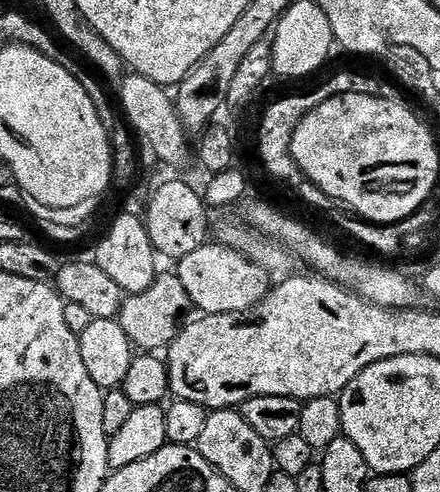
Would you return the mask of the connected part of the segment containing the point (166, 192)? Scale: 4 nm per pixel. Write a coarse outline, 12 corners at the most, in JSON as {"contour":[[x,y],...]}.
{"contour":[[184,180],[152,192],[144,229],[172,262],[209,243],[210,209]]}

